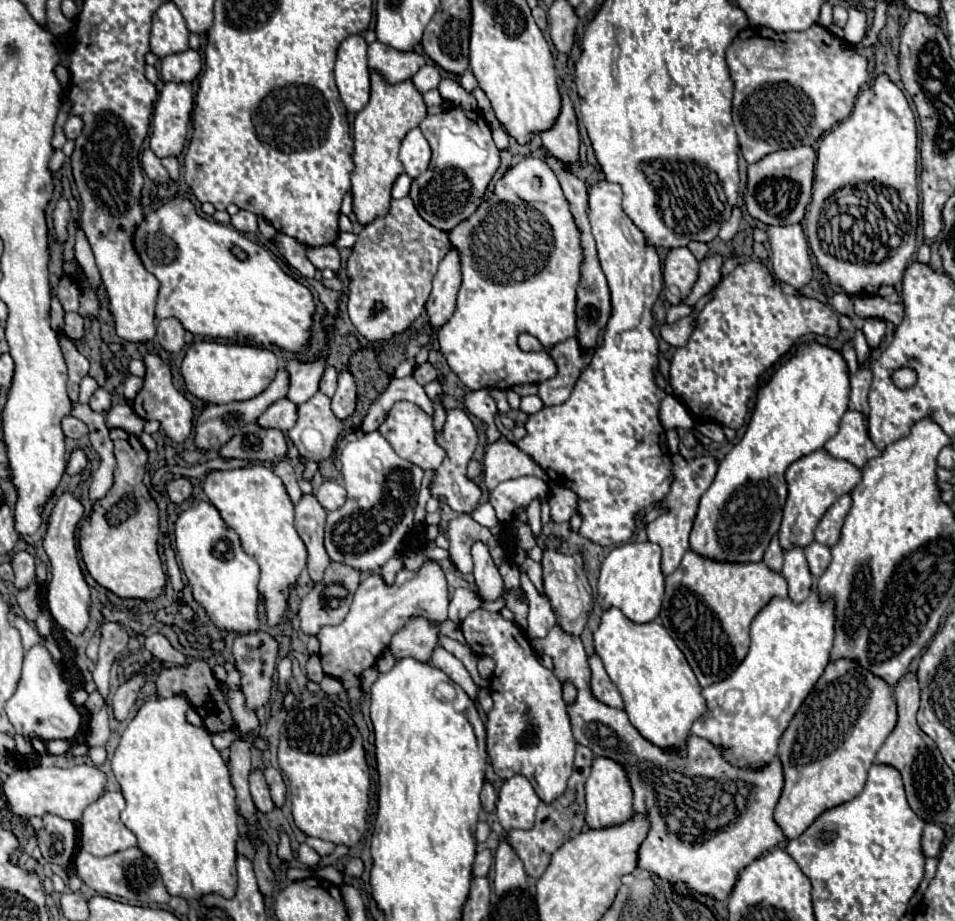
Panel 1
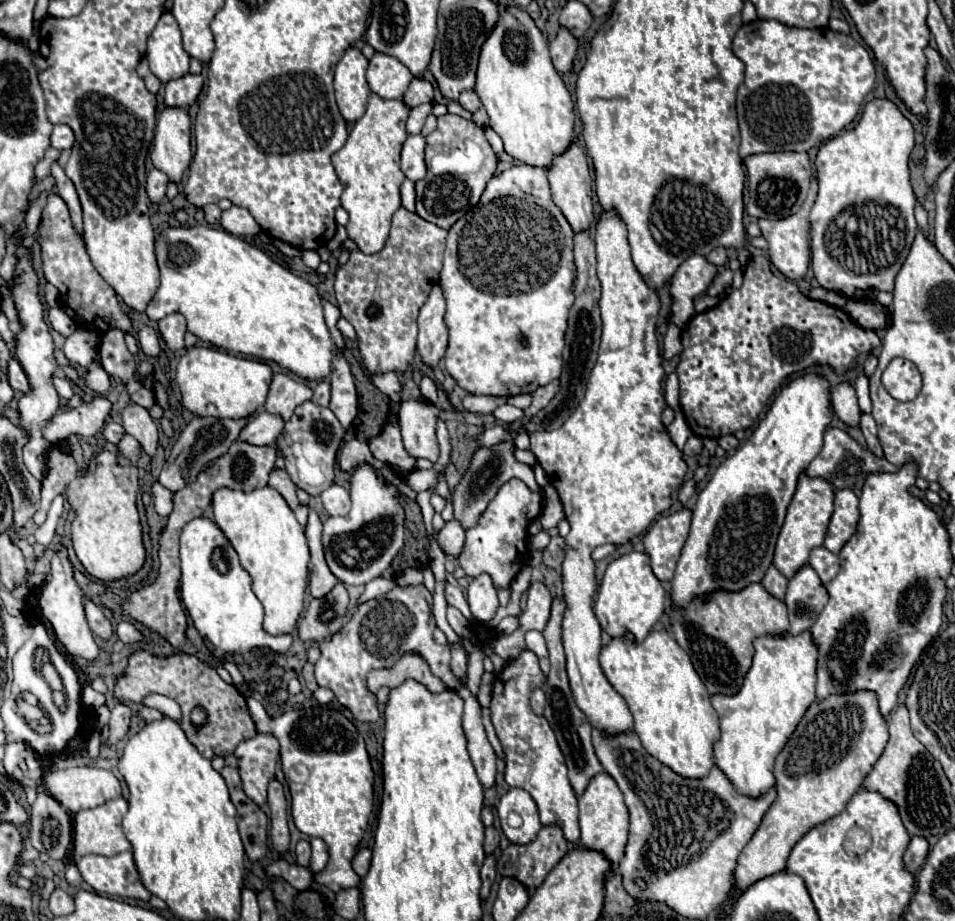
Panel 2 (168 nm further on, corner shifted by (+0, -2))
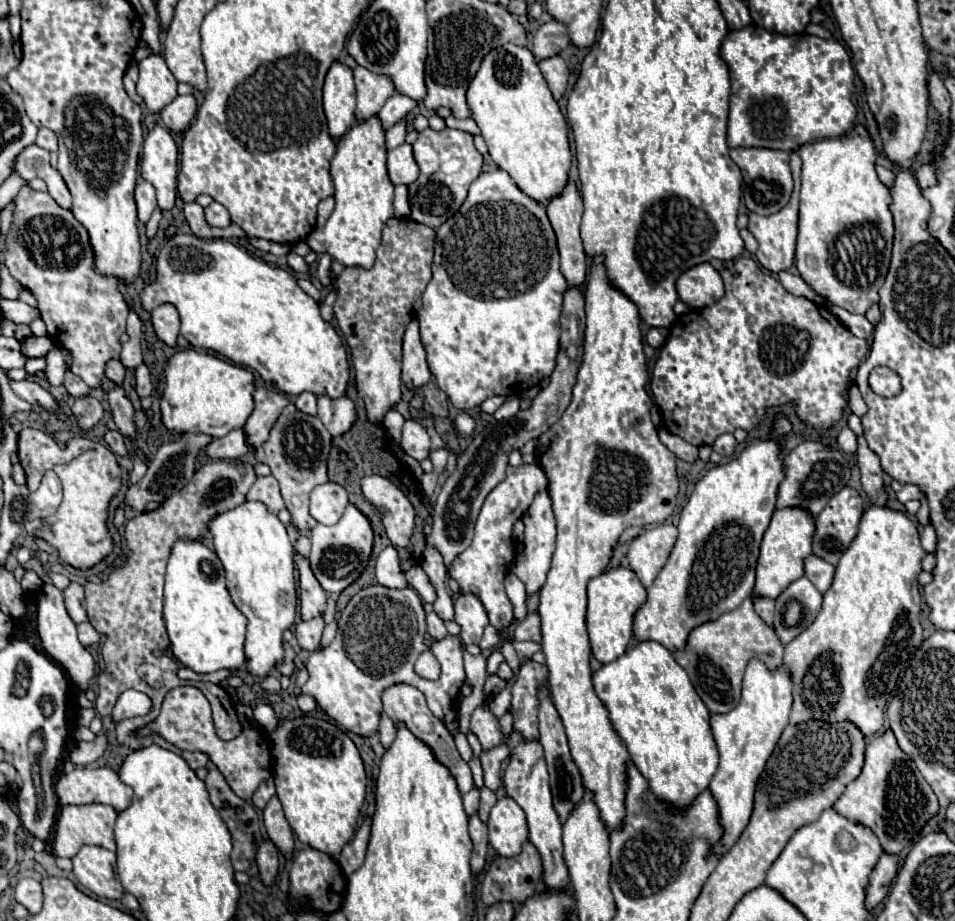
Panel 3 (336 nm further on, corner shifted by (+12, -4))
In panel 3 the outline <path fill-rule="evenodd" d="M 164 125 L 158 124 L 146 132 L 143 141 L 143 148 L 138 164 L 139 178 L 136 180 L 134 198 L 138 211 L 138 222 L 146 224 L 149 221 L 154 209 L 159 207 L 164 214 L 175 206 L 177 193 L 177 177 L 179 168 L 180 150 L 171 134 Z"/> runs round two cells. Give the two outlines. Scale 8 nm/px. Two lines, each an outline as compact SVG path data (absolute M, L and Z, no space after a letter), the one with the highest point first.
M164 125L146 132L138 164L139 177L153 185L158 207L164 214L175 206L180 150Z
M139 177L136 180L134 198L138 211L138 222L146 224L154 209L158 207L156 191L153 185Z

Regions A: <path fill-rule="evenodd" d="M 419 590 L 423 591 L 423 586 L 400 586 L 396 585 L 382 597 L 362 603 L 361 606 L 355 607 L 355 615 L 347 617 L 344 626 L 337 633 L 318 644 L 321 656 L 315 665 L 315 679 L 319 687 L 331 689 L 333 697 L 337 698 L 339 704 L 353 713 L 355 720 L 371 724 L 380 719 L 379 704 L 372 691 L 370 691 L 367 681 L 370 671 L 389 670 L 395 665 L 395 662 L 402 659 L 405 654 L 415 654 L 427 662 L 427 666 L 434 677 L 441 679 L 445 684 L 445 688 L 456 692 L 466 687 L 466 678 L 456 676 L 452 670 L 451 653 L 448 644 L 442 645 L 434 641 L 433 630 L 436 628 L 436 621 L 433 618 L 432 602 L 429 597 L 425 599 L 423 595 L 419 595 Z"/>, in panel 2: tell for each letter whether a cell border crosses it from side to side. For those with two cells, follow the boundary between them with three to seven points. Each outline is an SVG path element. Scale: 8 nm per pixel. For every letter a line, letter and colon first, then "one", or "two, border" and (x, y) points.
A: one

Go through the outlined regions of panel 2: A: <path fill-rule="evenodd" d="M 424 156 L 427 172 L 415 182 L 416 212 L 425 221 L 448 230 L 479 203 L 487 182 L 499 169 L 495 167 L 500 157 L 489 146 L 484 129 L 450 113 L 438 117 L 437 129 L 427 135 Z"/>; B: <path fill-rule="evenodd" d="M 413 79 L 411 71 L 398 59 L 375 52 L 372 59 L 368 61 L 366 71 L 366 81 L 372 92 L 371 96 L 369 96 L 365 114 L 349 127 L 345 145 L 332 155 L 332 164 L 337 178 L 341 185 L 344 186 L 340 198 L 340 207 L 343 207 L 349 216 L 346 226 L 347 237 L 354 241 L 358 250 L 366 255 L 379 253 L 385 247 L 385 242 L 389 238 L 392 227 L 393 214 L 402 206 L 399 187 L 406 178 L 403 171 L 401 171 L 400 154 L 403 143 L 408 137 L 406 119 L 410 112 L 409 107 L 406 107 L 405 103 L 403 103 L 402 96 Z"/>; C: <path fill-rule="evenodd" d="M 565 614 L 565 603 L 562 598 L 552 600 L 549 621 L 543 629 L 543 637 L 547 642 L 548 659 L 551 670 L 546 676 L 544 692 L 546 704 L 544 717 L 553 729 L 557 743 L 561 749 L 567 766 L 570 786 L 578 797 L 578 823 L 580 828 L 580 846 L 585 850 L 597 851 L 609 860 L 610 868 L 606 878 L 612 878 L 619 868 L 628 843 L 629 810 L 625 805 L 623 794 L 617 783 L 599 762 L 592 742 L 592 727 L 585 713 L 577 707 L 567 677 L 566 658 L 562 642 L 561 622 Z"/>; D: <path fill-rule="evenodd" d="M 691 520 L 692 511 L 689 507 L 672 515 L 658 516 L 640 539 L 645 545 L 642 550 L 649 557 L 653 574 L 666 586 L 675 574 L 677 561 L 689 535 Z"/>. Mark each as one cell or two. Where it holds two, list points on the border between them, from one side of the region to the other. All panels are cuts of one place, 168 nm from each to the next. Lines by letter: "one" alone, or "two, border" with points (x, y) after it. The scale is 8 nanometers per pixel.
A: one
B: two, border (372, 92), (385, 99), (401, 98)
C: two, border (604, 770), (596, 774), (589, 781), (580, 797)
D: one

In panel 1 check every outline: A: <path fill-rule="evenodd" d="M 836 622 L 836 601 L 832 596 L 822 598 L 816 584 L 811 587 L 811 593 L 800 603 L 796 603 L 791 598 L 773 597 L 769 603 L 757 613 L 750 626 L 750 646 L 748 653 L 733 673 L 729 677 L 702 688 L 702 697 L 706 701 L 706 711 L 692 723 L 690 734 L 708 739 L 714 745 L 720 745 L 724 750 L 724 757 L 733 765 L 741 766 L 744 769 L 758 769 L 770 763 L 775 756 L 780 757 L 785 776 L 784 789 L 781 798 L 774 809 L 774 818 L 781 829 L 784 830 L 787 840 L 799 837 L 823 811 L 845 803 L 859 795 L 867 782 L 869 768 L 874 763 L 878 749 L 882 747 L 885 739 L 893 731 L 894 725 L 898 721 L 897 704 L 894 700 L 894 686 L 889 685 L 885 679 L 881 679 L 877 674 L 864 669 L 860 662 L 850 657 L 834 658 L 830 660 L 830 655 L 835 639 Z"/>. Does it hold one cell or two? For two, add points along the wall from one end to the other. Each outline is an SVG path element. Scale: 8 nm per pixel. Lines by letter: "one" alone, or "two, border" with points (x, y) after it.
A: two, border (830, 660), (824, 666), (824, 669), (781, 734), (777, 744), (778, 755)

